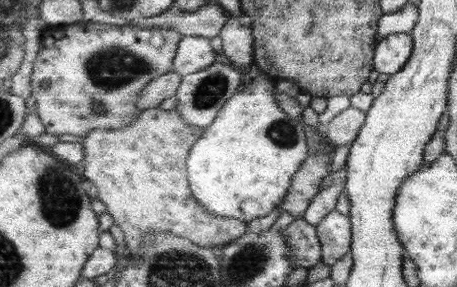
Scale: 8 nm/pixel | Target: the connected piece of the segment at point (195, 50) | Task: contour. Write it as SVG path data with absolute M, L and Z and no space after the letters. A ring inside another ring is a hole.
M184 36L174 63L174 71L182 76L197 73L211 67L218 59L218 51L215 51L211 39Z

